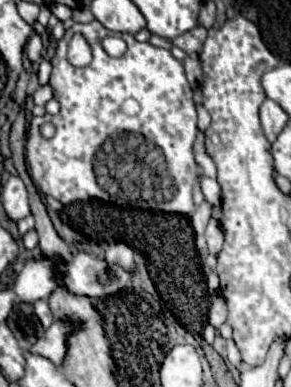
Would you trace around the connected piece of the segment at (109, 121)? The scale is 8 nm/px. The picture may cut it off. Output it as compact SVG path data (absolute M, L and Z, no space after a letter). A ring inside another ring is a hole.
M94 19L92 23L75 23L60 41L56 41L56 53L50 59L52 75L48 85L52 87L54 99L60 103L60 111L58 115L46 113L30 121L26 141L26 165L30 179L42 193L52 195L64 205L84 199L104 199L110 203L132 203L132 207L152 207L152 211L190 215L194 211L192 191L198 177L192 145L198 129L192 87L184 75L184 67L170 51L150 43L140 43L132 35L118 35L128 43L128 51L124 57L112 59L102 49L102 39L106 35L112 35L112 31ZM74 33L82 33L88 39L94 55L92 63L82 69L72 67L67 59L68 43ZM46 121L56 125L56 135L52 139L42 139L38 133L38 127ZM120 127L140 127L140 131L120 131Z

